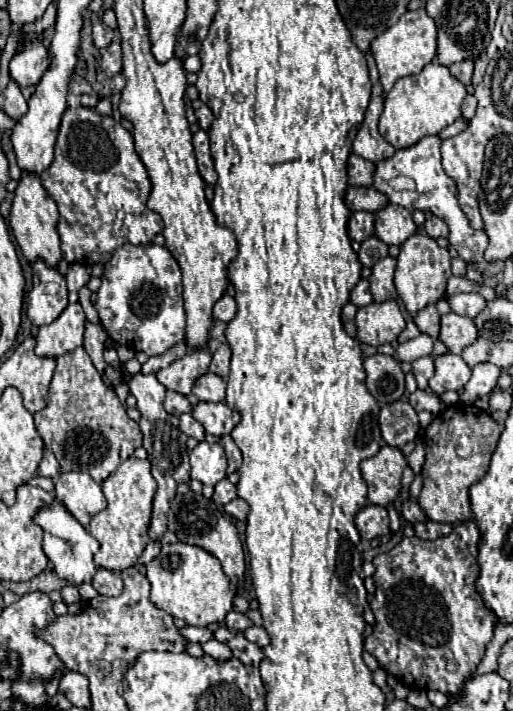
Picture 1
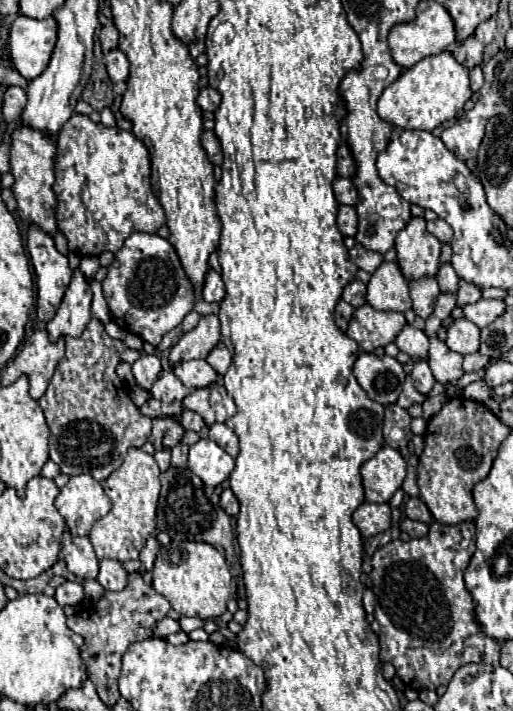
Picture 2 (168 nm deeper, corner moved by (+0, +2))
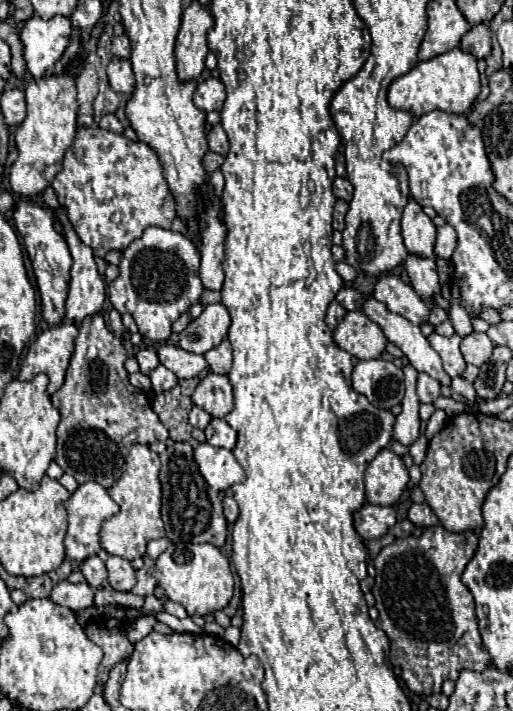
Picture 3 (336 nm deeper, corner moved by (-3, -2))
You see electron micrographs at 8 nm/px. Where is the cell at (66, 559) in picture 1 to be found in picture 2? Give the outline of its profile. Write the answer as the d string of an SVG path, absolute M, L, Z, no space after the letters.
M69 530L61 536L61 556L67 564L67 570L73 572L79 580L95 578L99 572L99 560L95 558L91 540L87 536L73 536Z

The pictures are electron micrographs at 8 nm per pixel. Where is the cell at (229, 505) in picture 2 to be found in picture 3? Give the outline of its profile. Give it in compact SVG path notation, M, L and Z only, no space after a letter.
M226 496L226 498L222 500L222 504L224 504L224 516L226 516L226 520L228 520L230 524L234 524L236 518L238 518L238 504L236 504L236 500L234 500L232 496Z

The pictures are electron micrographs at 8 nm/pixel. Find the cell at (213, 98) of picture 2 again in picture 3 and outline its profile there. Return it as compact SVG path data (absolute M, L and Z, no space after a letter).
M218 78L200 80L200 82L196 84L194 104L196 104L202 112L222 110L224 100L226 100L226 90L224 90L224 84L222 84Z

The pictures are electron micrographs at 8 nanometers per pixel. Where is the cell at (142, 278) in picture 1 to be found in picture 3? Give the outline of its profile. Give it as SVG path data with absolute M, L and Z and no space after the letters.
M150 226L122 254L120 276L110 282L108 294L112 306L124 314L132 314L140 334L152 342L170 338L172 322L194 302L200 300L202 282L198 276L200 254L190 236L166 228Z

